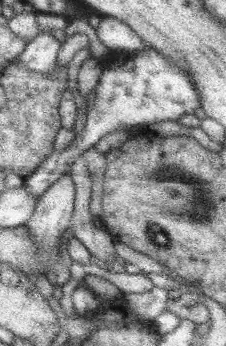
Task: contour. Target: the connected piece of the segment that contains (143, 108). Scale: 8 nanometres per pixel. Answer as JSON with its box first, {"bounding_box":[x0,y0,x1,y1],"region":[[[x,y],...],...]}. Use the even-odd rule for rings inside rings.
{"bounding_box":[23,46,200,198],"region":[[[146,46],[141,52],[131,50],[110,51],[109,55],[100,60],[99,63],[103,71],[99,75],[98,83],[94,87],[93,93],[89,95],[86,106],[86,123],[81,135],[75,136],[62,151],[52,150],[49,154],[46,154],[44,161],[41,161],[38,167],[29,173],[29,176],[23,178],[23,185],[29,190],[33,198],[41,196],[50,184],[53,184],[55,180],[64,174],[68,162],[73,161],[76,156],[81,155],[89,147],[94,147],[97,141],[105,134],[113,132],[121,126],[136,130],[137,126],[148,126],[160,120],[175,121],[182,114],[192,114],[193,109],[200,107],[198,96],[190,78],[178,66],[158,54],[154,48]]]}

